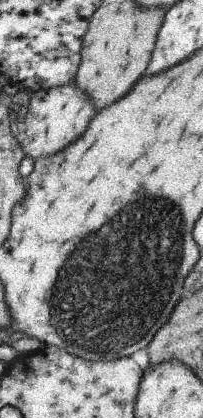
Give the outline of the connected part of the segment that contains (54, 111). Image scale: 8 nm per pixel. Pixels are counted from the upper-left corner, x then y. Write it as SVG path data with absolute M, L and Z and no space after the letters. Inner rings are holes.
M72 82L46 91L32 92L26 111L26 115L21 119L23 131L19 136L19 146L24 156L36 161L40 157L48 157L62 151L62 148L70 145L78 135L82 135L95 110L94 103L90 103L86 93L80 91Z

